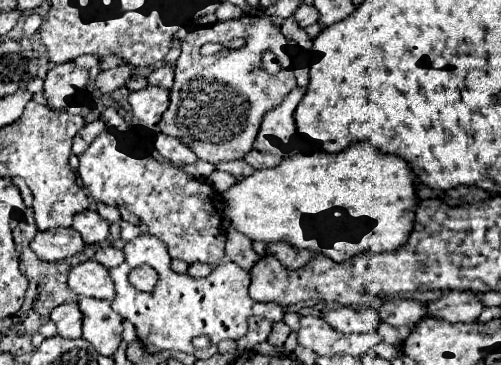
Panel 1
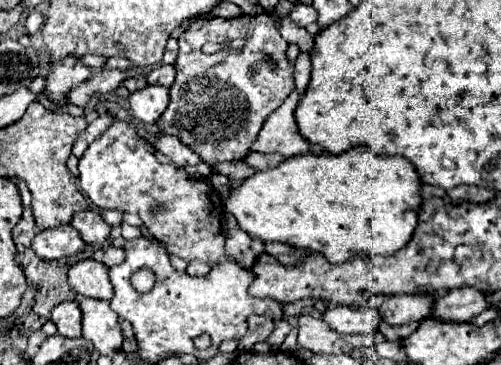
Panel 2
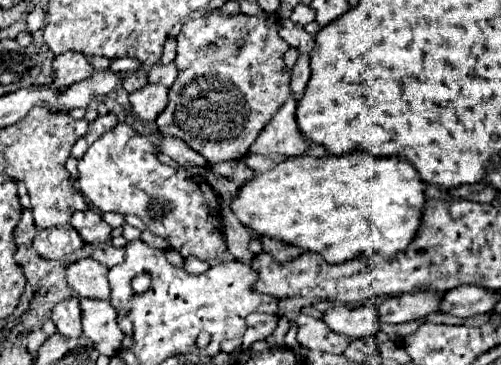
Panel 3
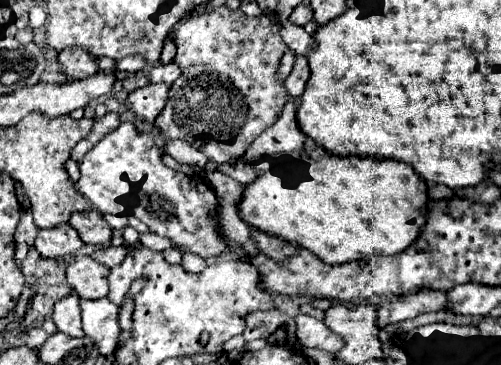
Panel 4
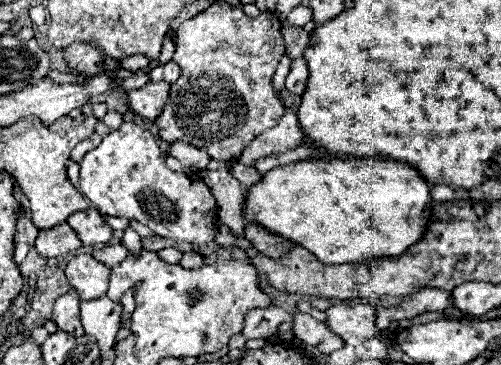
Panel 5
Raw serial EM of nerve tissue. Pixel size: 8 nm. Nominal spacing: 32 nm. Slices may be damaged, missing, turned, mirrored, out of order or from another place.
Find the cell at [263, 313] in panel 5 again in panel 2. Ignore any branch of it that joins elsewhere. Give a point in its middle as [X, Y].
[260, 328]

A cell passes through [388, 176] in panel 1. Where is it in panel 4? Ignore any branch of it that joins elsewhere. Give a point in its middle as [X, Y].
[345, 209]

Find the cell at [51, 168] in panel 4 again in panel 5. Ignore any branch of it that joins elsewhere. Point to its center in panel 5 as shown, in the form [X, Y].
[37, 156]

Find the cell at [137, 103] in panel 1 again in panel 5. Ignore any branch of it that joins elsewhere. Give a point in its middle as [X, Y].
[148, 102]

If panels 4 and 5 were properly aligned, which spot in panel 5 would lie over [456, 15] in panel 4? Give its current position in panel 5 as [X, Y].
[456, 15]

